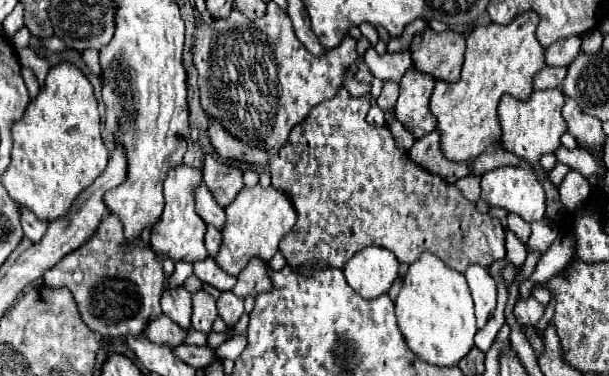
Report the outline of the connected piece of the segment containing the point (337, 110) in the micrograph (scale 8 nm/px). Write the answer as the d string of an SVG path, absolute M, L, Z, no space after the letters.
M341 88L335 98L315 106L311 114L293 128L289 142L275 154L269 152L271 186L283 190L297 212L293 230L281 240L279 252L291 270L301 272L307 264L343 268L345 262L365 246L381 246L395 254L399 262L413 264L423 252L431 252L457 272L479 264L489 268L495 260L505 258L505 230L497 218L483 214L453 184L413 164L405 152L395 148L395 140L387 126L373 128L365 122L369 110L369 94L351 98Z

